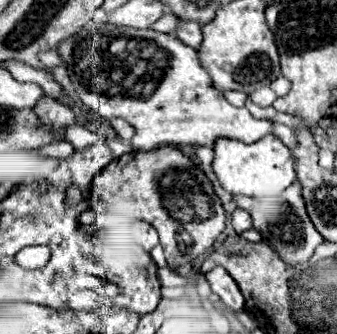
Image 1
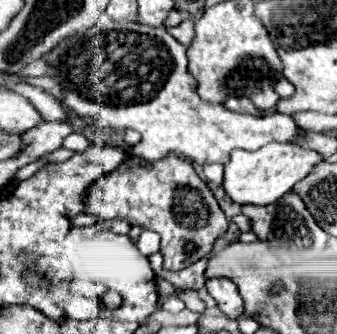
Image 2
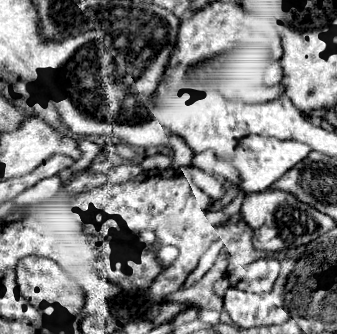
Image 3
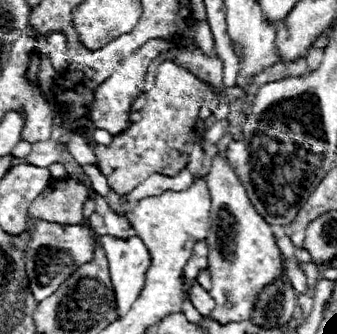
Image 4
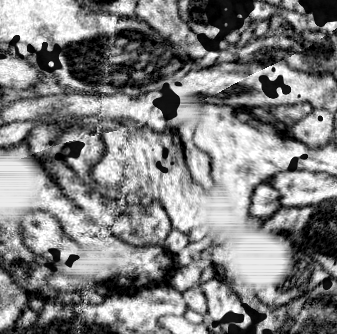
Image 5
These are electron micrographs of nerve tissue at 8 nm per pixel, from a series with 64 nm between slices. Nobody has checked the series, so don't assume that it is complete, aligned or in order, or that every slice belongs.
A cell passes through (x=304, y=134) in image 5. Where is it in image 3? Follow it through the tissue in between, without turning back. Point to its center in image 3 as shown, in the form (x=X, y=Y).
(x=275, y=73)

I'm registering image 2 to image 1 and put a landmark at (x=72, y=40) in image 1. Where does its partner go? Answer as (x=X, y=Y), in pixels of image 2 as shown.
(x=73, y=47)

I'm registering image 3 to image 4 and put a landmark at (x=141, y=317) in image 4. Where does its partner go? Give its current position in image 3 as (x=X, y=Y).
(x=307, y=133)

